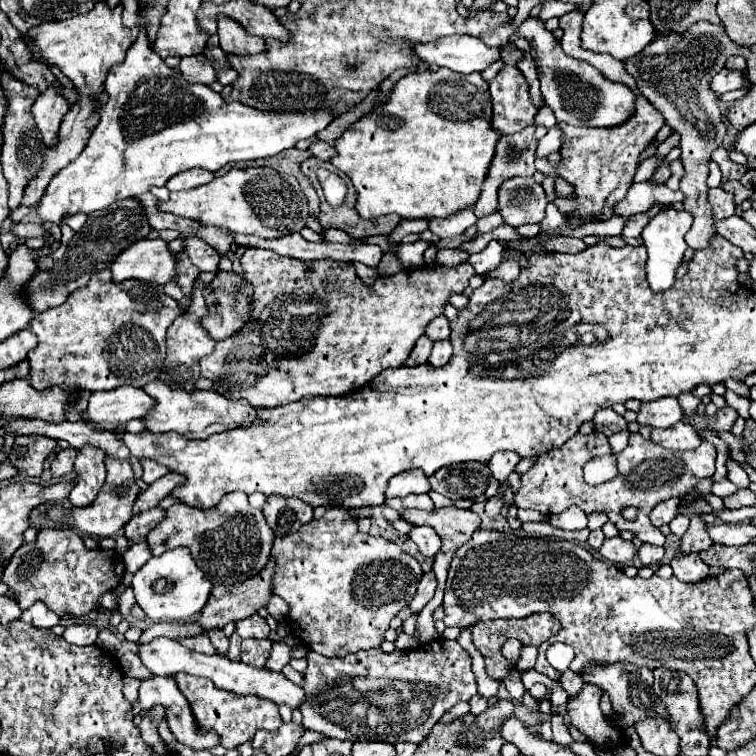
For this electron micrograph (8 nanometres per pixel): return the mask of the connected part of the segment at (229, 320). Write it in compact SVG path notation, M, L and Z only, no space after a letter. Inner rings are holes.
M219 271L215 279L203 289L203 297L209 307L209 315L203 317L201 325L211 339L223 341L237 333L249 319L249 295L251 285L237 277L233 271Z

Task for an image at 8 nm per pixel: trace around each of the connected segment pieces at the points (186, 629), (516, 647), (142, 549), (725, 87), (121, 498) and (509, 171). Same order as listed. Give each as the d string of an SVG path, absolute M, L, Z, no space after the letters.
M155 623L143 631L139 643L149 643L155 637L179 639L179 637L197 637L201 633L203 627L199 623Z
M508 639L502 647L502 654L509 661L513 661L513 663L517 663L517 661L519 661L522 646L523 645L519 640Z
M145 543L131 545L131 549L123 553L125 571L127 571L127 573L137 573L149 559L151 559L151 551L149 551L149 547L147 547Z
M721 69L721 73L717 73L711 81L711 89L719 95L727 93L727 91L733 91L733 89L741 89L745 85L745 73L743 71L737 71L737 69Z
M107 457L105 465L107 465L107 479L105 479L103 491L99 493L99 497L95 497L95 501L91 505L85 505L83 509L75 509L75 507L63 507L63 505L55 503L47 509L47 519L51 519L57 525L63 525L63 527L75 527L83 535L95 535L95 537L115 535L131 519L131 507L139 495L139 487L133 479L129 459L117 461L113 457Z
M531 123L527 125L527 129L521 129L519 133L513 135L503 135L499 139L497 153L489 167L481 195L473 205L473 213L477 217L485 217L497 211L497 189L505 179L515 175L531 177L535 173L535 165L533 165L535 149L537 149L535 127L537 125Z

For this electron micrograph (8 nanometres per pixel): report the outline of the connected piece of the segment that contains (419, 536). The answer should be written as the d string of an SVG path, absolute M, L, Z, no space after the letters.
M415 527L409 533L409 537L415 541L415 545L419 547L423 557L435 557L435 553L439 553L439 549L441 549L439 535L431 527Z

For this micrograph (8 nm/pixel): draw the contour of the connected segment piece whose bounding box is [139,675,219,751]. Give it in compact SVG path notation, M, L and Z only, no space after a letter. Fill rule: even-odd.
M159 677L141 681L139 687L139 703L141 709L149 709L153 705L163 705L167 711L167 723L175 739L195 751L213 749L219 745L219 735L215 731L201 731L195 725L195 715L191 713L189 703L183 693L177 689L173 677Z

